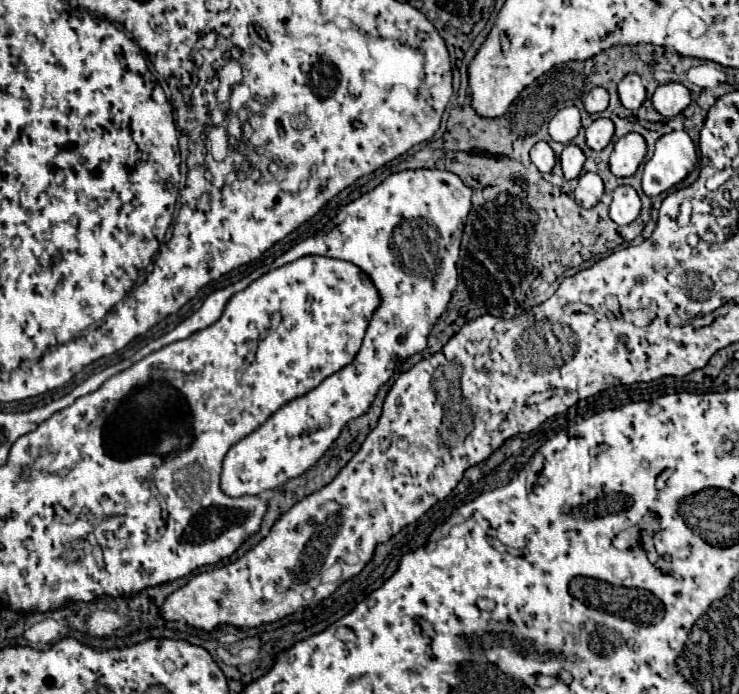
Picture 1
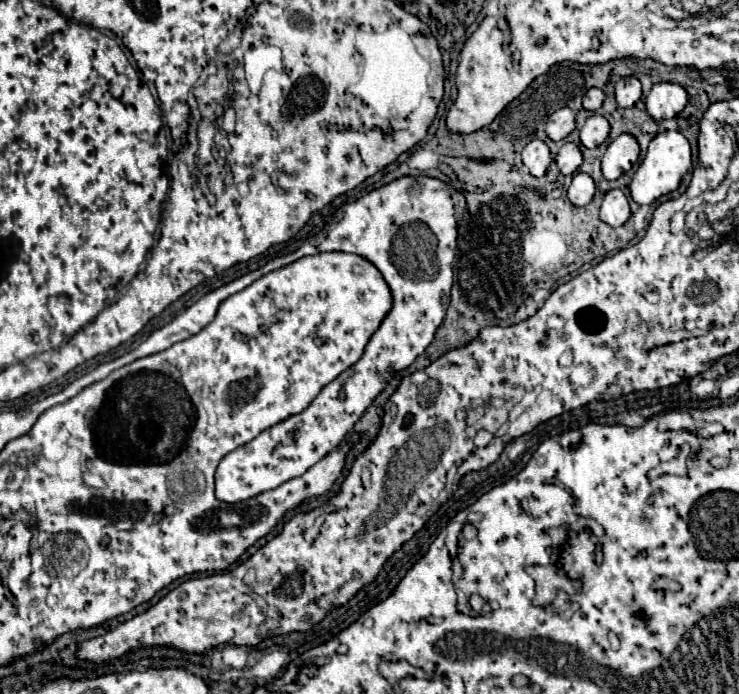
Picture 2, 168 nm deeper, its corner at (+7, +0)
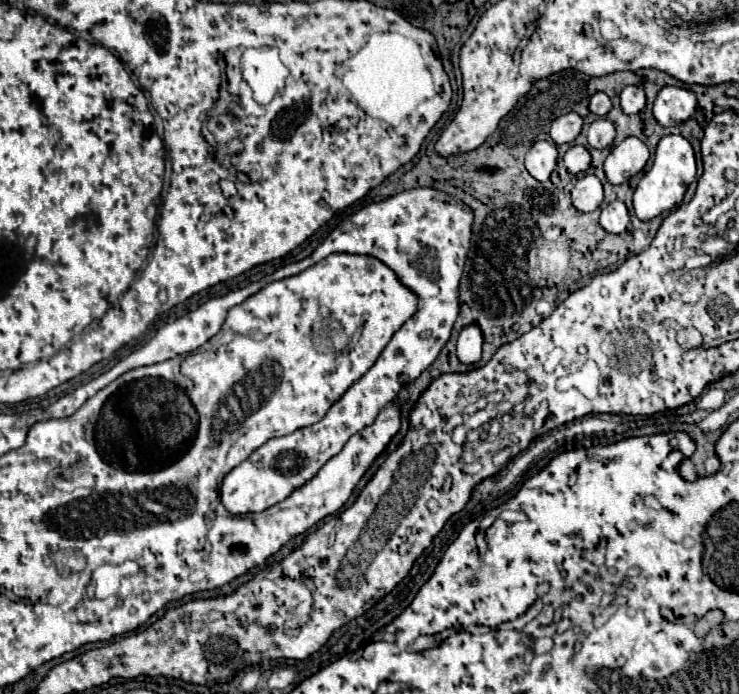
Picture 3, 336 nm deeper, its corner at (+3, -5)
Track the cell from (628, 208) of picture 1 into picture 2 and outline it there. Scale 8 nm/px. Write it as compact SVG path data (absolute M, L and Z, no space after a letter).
M612 189L604 195L600 207L600 219L610 227L620 227L630 219L630 205L620 189Z

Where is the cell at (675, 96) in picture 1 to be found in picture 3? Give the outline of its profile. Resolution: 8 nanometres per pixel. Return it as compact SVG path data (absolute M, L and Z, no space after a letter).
M662 88L654 100L654 118L662 126L678 126L696 112L696 94L686 88Z

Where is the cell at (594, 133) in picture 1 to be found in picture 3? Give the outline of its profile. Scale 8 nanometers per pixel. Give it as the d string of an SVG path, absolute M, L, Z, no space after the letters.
M598 118L588 128L588 144L592 148L598 148L598 150L610 146L612 140L614 140L614 136L616 136L614 124L610 120L606 120L606 118Z

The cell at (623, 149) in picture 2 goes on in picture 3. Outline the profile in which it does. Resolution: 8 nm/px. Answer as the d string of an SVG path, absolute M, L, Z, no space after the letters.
M630 136L626 138L622 144L614 146L608 154L608 158L604 160L604 172L610 184L622 184L626 180L630 180L632 176L636 176L638 172L644 170L646 162L650 158L648 146Z

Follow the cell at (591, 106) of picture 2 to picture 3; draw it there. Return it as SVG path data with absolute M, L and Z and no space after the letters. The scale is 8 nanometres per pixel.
M596 92L592 98L590 98L590 110L596 114L596 116L606 116L612 108L612 102L610 98L604 94L604 92Z

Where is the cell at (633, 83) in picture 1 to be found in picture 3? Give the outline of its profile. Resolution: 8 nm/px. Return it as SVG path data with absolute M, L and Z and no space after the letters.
M628 86L620 94L620 104L622 104L622 110L626 114L638 114L646 106L646 94L638 86Z

